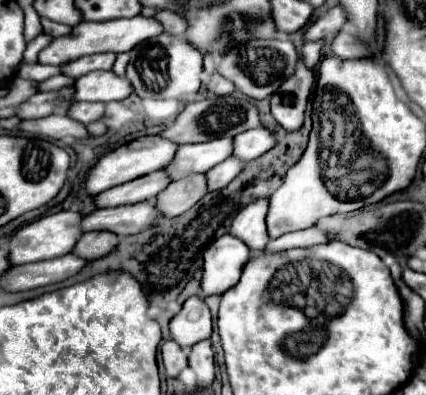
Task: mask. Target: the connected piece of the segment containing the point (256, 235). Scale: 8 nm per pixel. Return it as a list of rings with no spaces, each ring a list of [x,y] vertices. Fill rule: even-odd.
[[[258,199],[246,205],[234,219],[230,233],[240,237],[250,251],[262,251],[270,237],[266,231],[266,209],[268,209],[268,199]]]

